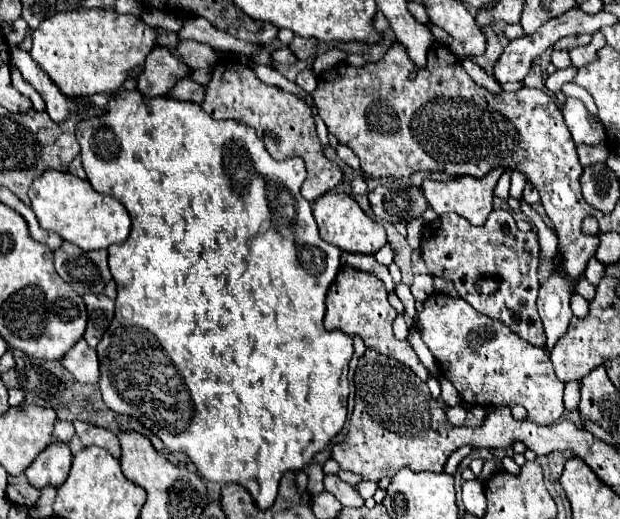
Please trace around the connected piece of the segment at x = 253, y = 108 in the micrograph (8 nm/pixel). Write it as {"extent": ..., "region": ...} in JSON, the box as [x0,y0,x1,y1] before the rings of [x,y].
{"extent":[202,59,342,201],"region":[[[222,59],[212,69],[212,81],[208,83],[202,107],[214,119],[236,119],[254,127],[256,135],[264,141],[268,153],[276,161],[282,161],[286,157],[302,157],[308,171],[302,185],[304,199],[314,201],[316,197],[332,191],[338,183],[342,183],[342,169],[322,153],[310,107],[296,95],[286,93],[280,87],[262,83],[250,67],[238,63],[236,59]]]}

